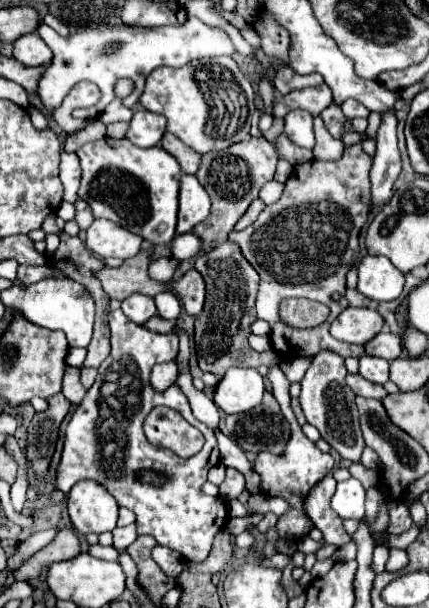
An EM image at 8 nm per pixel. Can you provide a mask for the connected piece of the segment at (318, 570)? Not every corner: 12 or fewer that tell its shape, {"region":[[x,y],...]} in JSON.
{"region":[[332,559],[316,561],[310,575],[324,577],[334,565]]}

